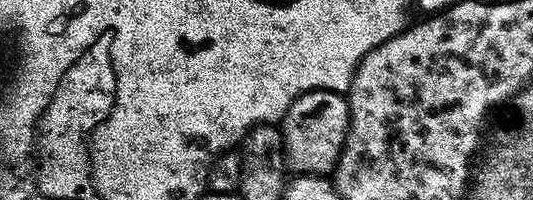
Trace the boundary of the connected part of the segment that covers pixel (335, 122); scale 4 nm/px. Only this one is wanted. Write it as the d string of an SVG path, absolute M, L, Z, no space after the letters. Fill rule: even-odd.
M314 89L311 93L304 93L302 97L297 97L291 103L291 107L285 112L285 116L279 125L281 135L285 139L285 155L290 166L297 168L296 172L301 175L325 175L336 170L337 160L341 157L341 152L345 150L345 138L349 135L349 103L342 94L332 93L329 89Z

